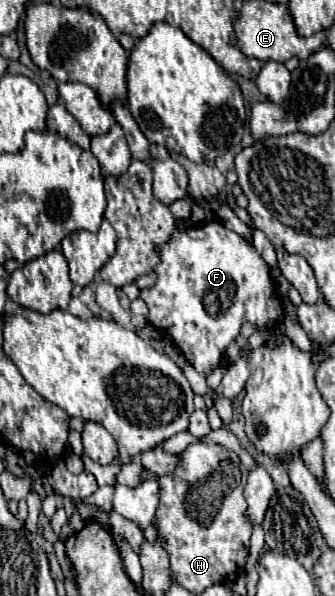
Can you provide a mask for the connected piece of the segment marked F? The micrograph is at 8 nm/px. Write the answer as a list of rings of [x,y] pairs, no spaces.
[[[208,221],[188,229],[174,229],[170,241],[166,241],[166,245],[158,245],[158,259],[158,265],[152,269],[158,275],[156,283],[148,289],[140,289],[140,297],[150,311],[148,319],[160,333],[164,331],[162,335],[176,343],[188,363],[202,375],[220,365],[226,347],[238,337],[244,321],[252,321],[256,327],[262,327],[272,325],[282,315],[280,301],[272,291],[270,267],[256,253],[252,243],[244,241],[234,231],[228,231],[218,221]]]

